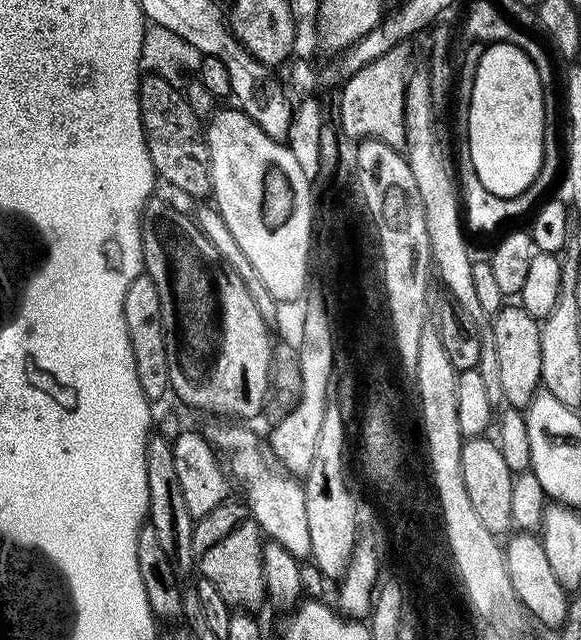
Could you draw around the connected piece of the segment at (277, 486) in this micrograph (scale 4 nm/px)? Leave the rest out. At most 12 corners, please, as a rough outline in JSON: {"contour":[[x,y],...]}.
{"contour":[[239,422],[205,429],[251,519],[303,562],[306,490]]}

